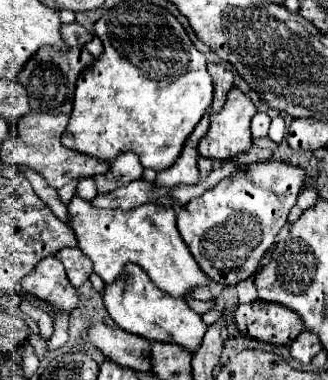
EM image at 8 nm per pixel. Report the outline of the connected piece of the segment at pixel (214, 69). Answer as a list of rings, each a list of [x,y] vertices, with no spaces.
[[[208,64],[208,74],[212,76],[212,82],[214,82],[212,110],[220,110],[220,106],[226,102],[228,90],[234,86],[234,76],[228,68],[224,68],[220,64]]]

